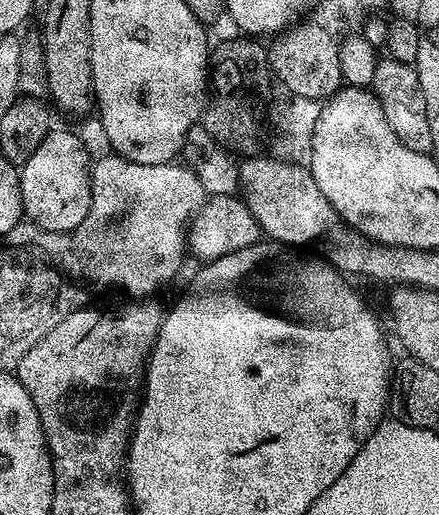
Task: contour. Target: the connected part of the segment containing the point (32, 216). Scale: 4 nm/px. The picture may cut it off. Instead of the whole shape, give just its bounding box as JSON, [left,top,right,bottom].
[21,129,93,231]

